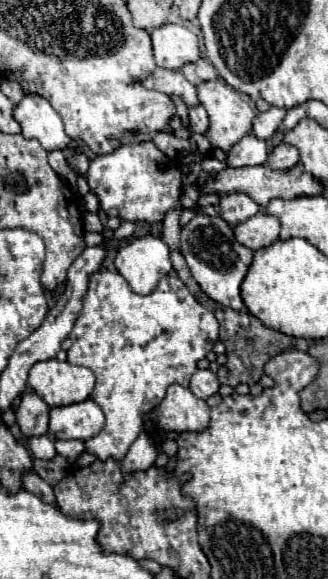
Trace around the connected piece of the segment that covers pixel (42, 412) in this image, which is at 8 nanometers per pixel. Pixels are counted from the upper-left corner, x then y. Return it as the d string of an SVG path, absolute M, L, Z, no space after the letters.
M27 391L21 397L17 407L17 425L25 439L47 435L49 431L49 405L37 397L33 391Z

